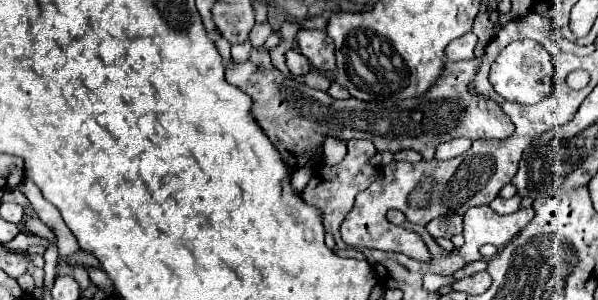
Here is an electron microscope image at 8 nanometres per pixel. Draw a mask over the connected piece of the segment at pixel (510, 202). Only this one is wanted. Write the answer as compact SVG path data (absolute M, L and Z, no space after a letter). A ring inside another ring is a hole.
M515 195L515 197L511 197L511 199L501 199L501 197L497 197L489 207L491 207L493 211L497 211L497 213L513 213L513 211L519 209L519 203L521 203L521 197L519 197L519 195Z

